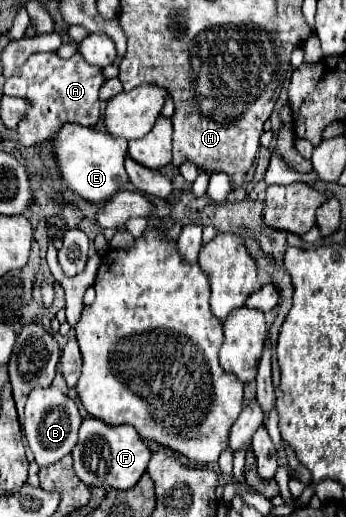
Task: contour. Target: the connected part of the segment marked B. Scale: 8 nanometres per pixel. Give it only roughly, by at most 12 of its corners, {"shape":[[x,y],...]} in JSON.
{"shape":[[34,388],[24,436],[38,466],[60,462],[82,424],[58,388]]}

